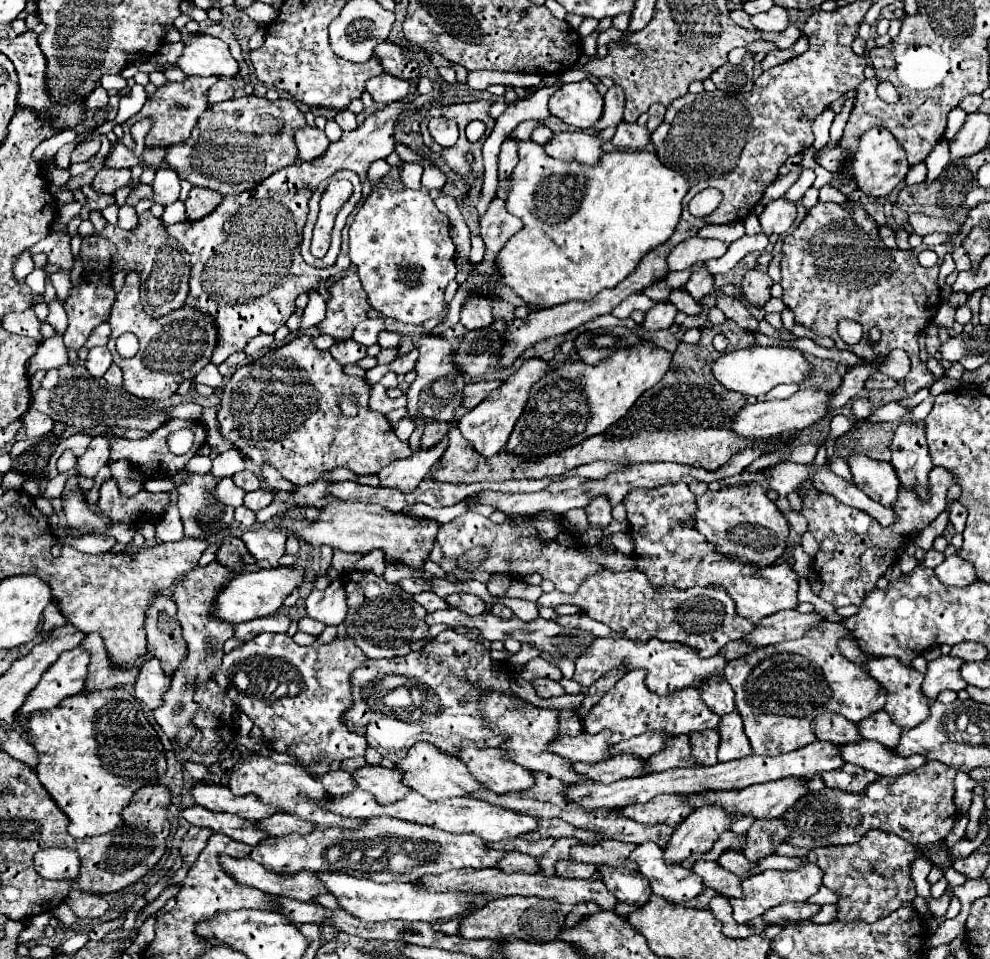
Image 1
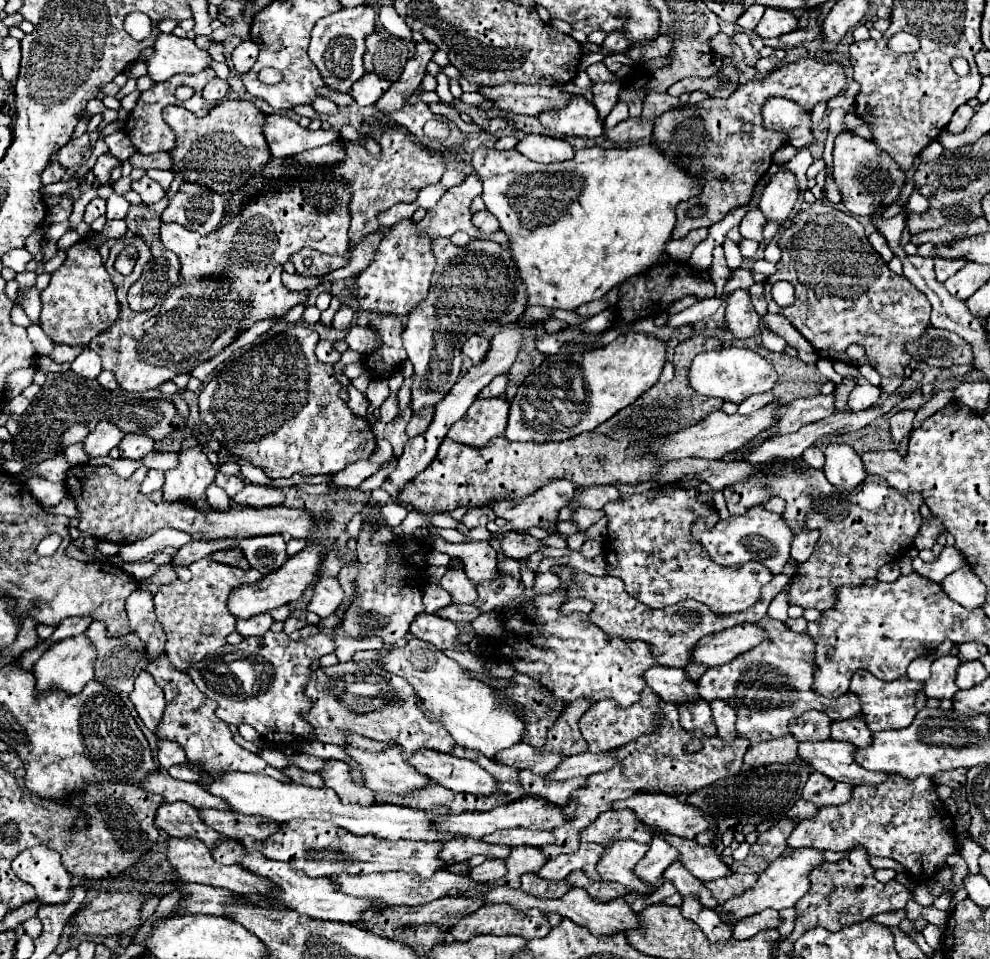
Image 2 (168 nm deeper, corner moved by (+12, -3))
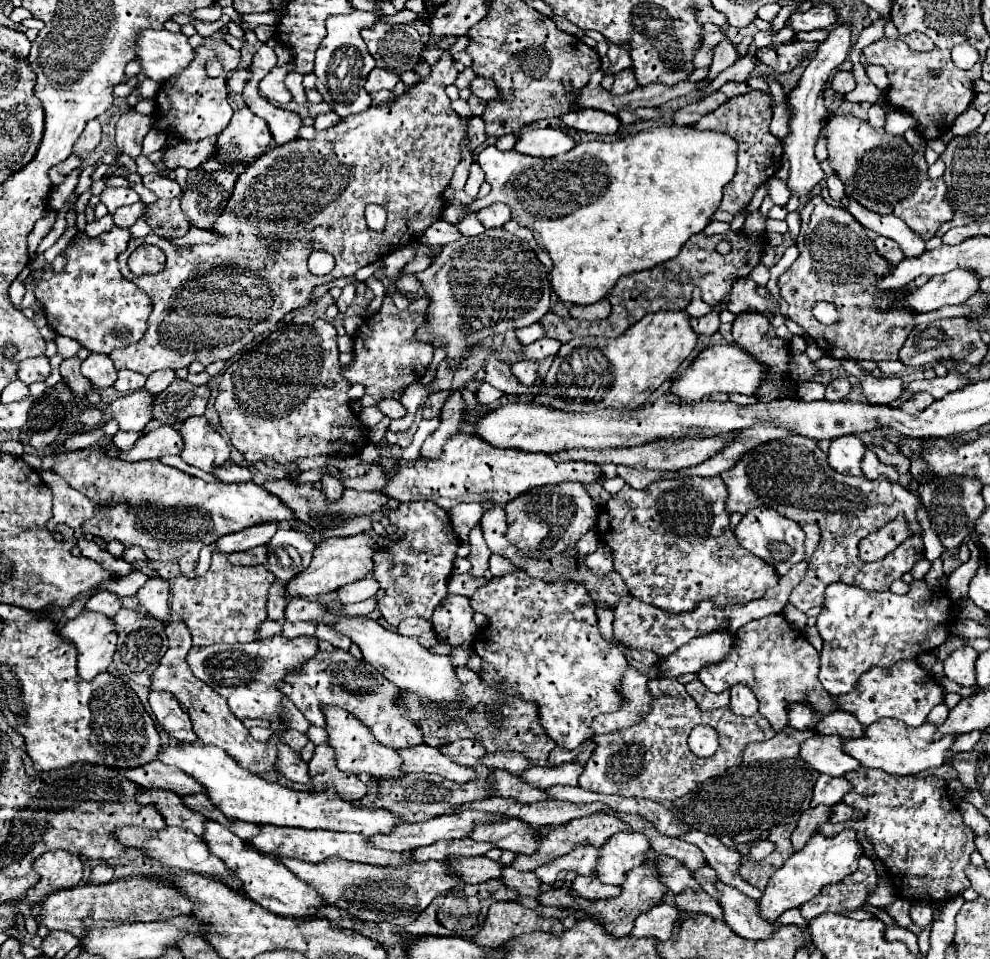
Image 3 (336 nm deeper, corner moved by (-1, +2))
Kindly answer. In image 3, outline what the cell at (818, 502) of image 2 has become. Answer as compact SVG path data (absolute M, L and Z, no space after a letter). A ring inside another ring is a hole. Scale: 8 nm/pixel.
M790 435L786 439L774 439L746 451L734 467L720 475L728 487L726 511L746 515L756 507L770 507L780 515L796 523L816 523L820 527L820 543L810 557L804 579L794 587L790 603L798 611L808 611L810 607L820 607L824 601L824 589L834 583L854 585L866 591L888 591L892 581L908 573L916 561L924 559L924 543L920 535L920 525L916 521L918 497L898 483L888 479L862 479L852 475L842 475L828 467L826 453L820 451L816 439L802 439L800 435ZM898 513L910 519L910 529L914 537L894 549L886 559L878 563L862 563L858 559L858 543L868 533L878 531L878 527L892 521Z

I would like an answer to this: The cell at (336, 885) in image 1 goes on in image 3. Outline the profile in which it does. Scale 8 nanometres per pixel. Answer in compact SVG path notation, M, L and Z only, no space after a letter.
M214 821L204 823L202 839L210 847L210 853L214 853L218 859L222 859L226 863L226 867L232 869L232 873L242 881L246 895L254 903L262 905L266 911L272 911L274 915L282 915L282 917L302 919L302 917L314 915L314 911L324 907L322 899L318 899L314 895L314 891L310 891L310 887L306 887L306 883L298 881L298 877L292 871L286 871L286 867L282 867L282 863L270 859L268 855L262 855L256 849L246 849L246 843L242 839L238 839L234 833L226 831L226 827L222 827L220 823L214 823Z

